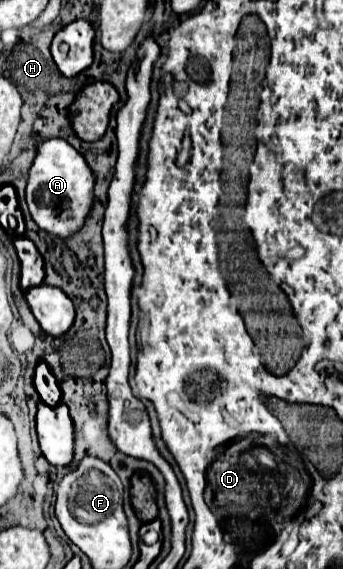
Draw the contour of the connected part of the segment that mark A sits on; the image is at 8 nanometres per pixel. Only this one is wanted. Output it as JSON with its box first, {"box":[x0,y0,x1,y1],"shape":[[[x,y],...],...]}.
{"box":[27,139,95,237],"shape":[[[47,139],[39,145],[37,157],[29,171],[27,183],[27,205],[31,211],[33,221],[53,233],[57,237],[71,237],[83,229],[91,209],[93,209],[93,187],[95,187],[95,173],[87,165],[87,159],[75,151],[65,139]]]}

